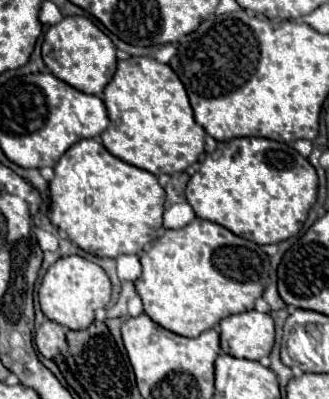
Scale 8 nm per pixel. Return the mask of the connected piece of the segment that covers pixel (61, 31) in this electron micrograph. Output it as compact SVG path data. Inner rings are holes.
M66 16L62 22L48 28L42 42L42 58L48 70L60 80L94 96L102 96L106 84L116 72L116 46L112 40L86 16Z

